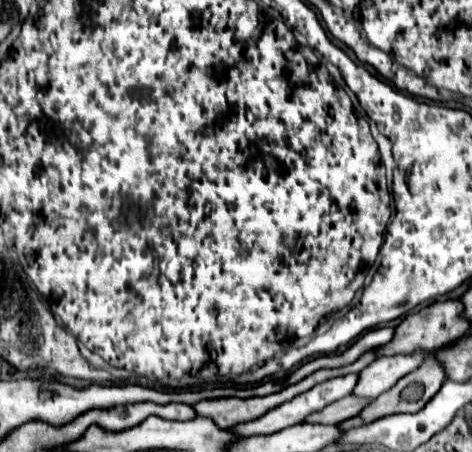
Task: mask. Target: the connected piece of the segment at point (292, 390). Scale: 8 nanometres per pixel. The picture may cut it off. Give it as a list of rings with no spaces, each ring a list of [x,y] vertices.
[[[368,351],[368,353],[364,353],[360,359],[356,359],[352,365],[338,367],[338,369],[320,369],[320,371],[304,377],[304,379],[298,381],[296,385],[290,385],[288,389],[282,389],[282,391],[272,393],[272,395],[250,397],[250,399],[236,399],[236,397],[234,397],[234,399],[232,399],[232,397],[228,397],[228,399],[204,399],[204,401],[198,401],[196,405],[192,405],[192,409],[194,409],[198,415],[202,415],[202,417],[212,419],[220,429],[230,429],[230,427],[234,427],[234,425],[238,425],[238,423],[252,421],[252,419],[264,415],[268,409],[272,409],[272,407],[276,407],[276,405],[282,405],[284,401],[290,401],[292,397],[296,397],[296,395],[312,389],[312,385],[318,385],[318,383],[322,383],[322,381],[326,381],[326,379],[332,379],[332,377],[340,377],[340,375],[348,375],[348,373],[360,373],[360,369],[364,369],[366,365],[370,365],[372,359],[376,359],[376,355],[374,355],[374,351]]]

